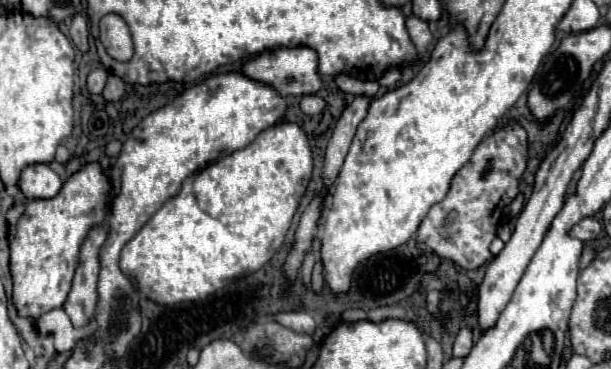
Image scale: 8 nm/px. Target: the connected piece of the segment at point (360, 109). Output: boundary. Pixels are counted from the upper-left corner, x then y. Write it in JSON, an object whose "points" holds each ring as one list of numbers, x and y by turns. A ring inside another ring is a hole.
{"points":[[356,96,354,102,342,112,342,116,332,132,332,138,328,142,328,148,326,148,326,158,324,158,324,166,322,166,324,190,328,190,334,184,334,180,344,164,350,142,354,138,354,132,356,132,358,124,362,122,362,118,366,116,366,112,368,112,368,98,364,98,364,96]]}

